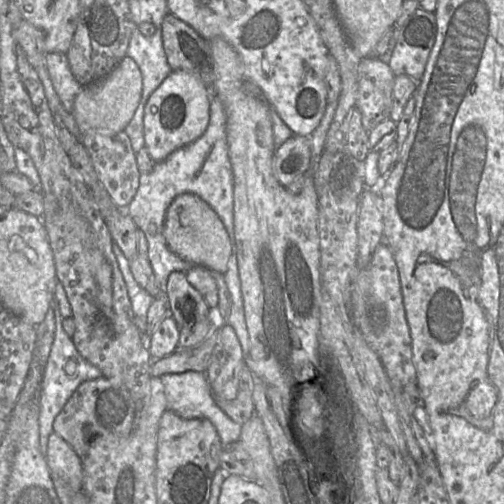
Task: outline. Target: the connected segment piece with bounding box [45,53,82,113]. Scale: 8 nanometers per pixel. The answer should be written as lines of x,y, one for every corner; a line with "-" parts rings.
46,53
45,66
62,106
68,113
72,113
75,98
82,86
73,77
66,54

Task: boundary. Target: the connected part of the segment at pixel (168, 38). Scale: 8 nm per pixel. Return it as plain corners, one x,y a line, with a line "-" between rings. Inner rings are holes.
171,13
163,20
162,40
172,71
193,73
207,87
213,87
214,61
208,40

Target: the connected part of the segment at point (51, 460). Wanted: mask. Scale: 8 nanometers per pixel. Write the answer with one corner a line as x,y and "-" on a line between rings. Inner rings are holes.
57,433
49,436
45,457
51,474
62,478
72,490
83,491
81,459

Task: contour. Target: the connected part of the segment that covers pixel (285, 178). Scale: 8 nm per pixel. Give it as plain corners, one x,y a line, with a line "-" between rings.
293,135
275,150
273,171
278,182
286,187
308,172
311,158
310,137

